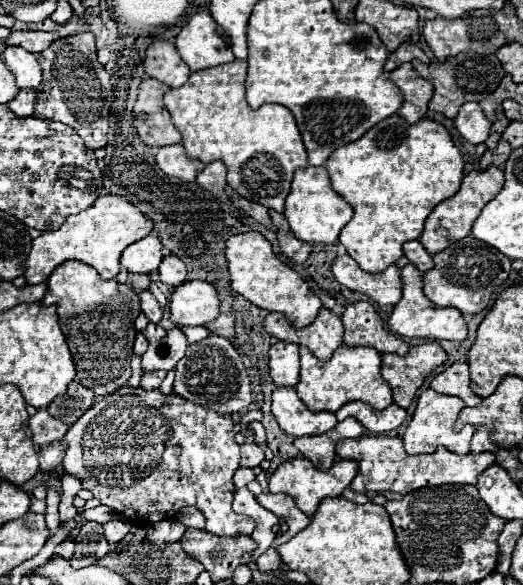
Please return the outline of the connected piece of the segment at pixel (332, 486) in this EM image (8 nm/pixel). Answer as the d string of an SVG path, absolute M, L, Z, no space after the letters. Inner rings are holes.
M297 457L291 461L285 461L283 465L277 467L277 471L269 477L269 491L271 493L287 493L295 499L297 507L307 515L313 517L313 513L317 511L321 499L325 497L339 497L343 493L343 489L353 481L353 477L357 475L357 463L355 461L337 461L329 471L321 471L315 469L315 465L305 459L305 457Z

